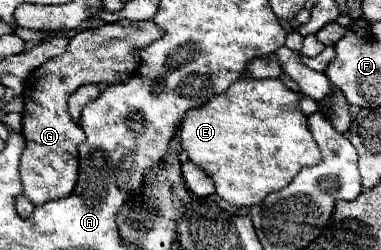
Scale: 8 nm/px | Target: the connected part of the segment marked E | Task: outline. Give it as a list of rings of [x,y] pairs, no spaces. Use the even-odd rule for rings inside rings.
[[[244,77],[230,91],[212,97],[208,103],[188,111],[182,119],[182,149],[214,183],[216,195],[236,209],[260,205],[268,193],[284,189],[306,165],[322,161],[320,149],[308,131],[306,115],[300,111],[300,93],[288,89],[280,79]]]

